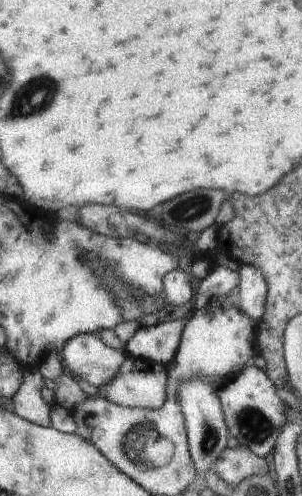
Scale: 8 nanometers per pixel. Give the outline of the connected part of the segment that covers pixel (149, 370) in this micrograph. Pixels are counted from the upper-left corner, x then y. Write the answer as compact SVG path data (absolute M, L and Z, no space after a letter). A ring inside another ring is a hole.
M127 354L115 377L101 386L99 393L111 403L120 406L156 410L166 400L167 387L168 369L166 366L150 359L136 358Z

